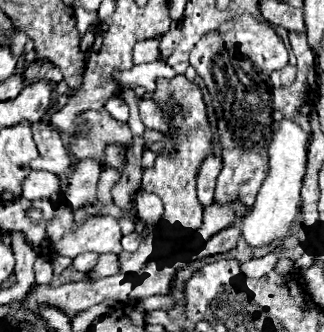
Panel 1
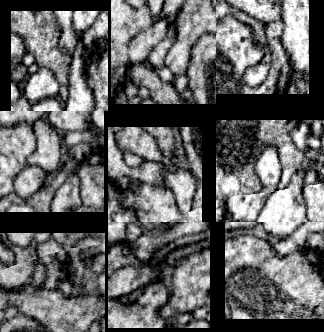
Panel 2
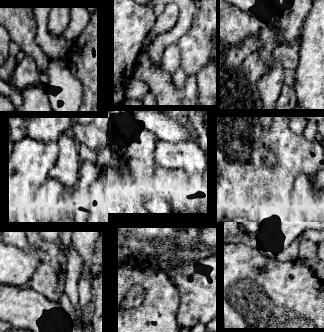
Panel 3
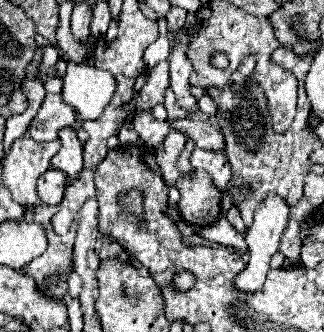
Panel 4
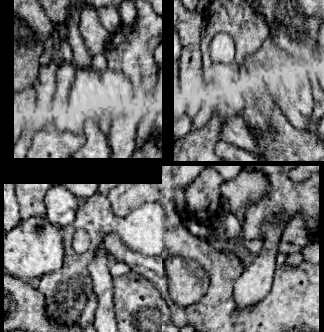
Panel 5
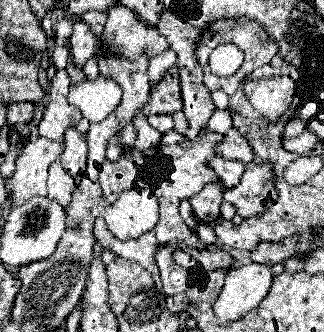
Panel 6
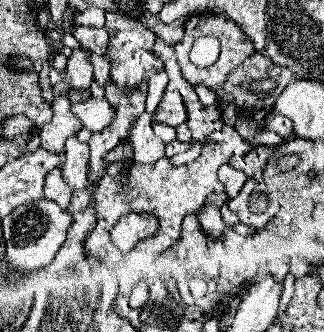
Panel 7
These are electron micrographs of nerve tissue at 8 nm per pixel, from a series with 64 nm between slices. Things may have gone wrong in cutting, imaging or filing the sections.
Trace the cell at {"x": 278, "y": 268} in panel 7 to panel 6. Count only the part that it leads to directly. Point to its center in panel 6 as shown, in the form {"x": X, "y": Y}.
{"x": 268, "y": 254}

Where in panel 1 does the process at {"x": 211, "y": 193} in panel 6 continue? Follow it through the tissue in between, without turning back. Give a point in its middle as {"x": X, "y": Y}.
{"x": 176, "y": 182}

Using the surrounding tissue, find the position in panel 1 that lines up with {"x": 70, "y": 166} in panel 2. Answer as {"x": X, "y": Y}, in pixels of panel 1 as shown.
{"x": 87, "y": 170}

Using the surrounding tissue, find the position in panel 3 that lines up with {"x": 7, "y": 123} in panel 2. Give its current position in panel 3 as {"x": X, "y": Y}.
{"x": 29, "y": 131}

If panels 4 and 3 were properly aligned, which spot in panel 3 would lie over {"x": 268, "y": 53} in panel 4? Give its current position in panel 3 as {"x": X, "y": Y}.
{"x": 260, "y": 52}

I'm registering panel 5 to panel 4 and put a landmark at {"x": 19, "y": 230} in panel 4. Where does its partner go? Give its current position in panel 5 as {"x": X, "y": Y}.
{"x": 30, "y": 246}

